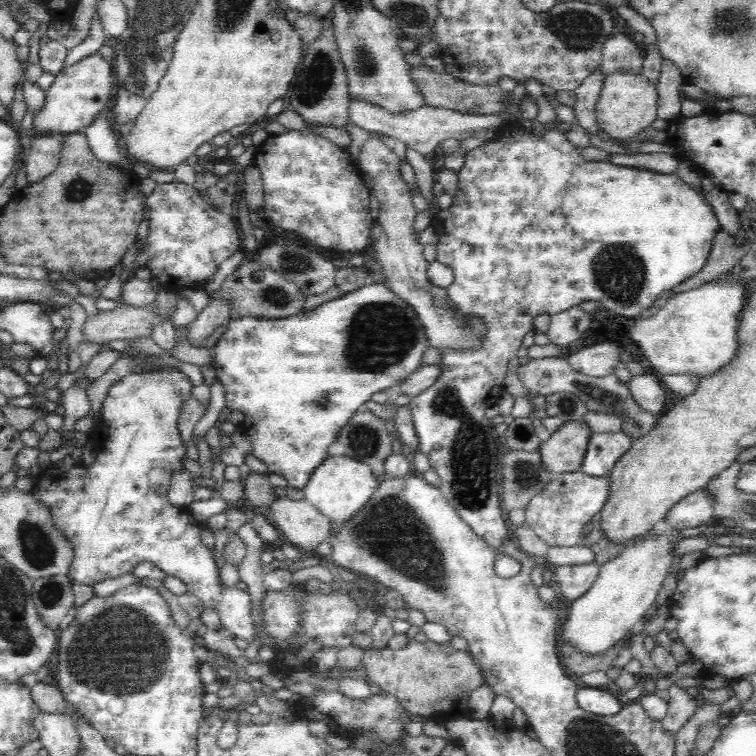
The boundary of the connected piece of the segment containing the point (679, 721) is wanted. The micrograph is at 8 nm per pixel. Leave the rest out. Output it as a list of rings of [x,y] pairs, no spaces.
[[[669,686],[667,690],[670,699],[667,702],[667,714],[662,719],[662,725],[668,732],[678,733],[700,707],[697,700],[688,695],[685,689]]]

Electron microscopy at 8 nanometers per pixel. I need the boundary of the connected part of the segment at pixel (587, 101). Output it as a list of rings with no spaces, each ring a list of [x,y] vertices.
[[[600,67],[596,68],[592,74],[584,78],[583,83],[575,89],[576,102],[573,106],[579,125],[588,133],[603,136],[602,130],[599,130],[596,123],[596,102],[598,102],[605,76]]]

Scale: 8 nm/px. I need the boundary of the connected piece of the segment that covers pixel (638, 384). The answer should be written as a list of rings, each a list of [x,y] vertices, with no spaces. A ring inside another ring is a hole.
[[[653,372],[639,376],[634,375],[627,382],[627,387],[640,408],[660,416],[660,412],[664,410],[665,394],[659,376],[656,378]]]

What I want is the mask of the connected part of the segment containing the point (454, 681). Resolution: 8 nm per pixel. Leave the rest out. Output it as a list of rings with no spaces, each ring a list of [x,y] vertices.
[[[415,640],[401,649],[370,649],[361,662],[366,667],[368,682],[377,684],[388,695],[393,695],[410,715],[425,717],[440,725],[446,719],[458,719],[469,713],[470,696],[485,684],[479,663],[468,649],[456,649],[449,642],[435,643]]]

